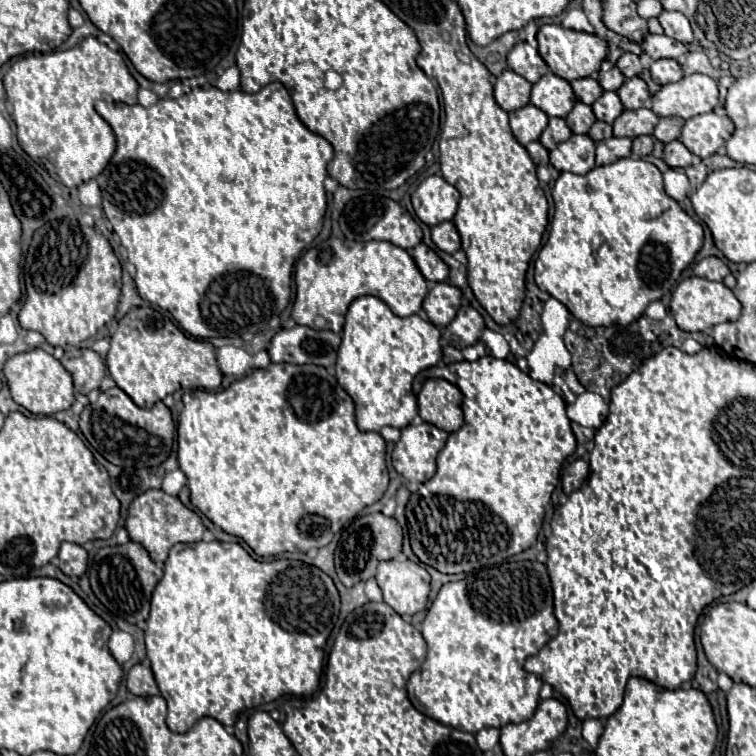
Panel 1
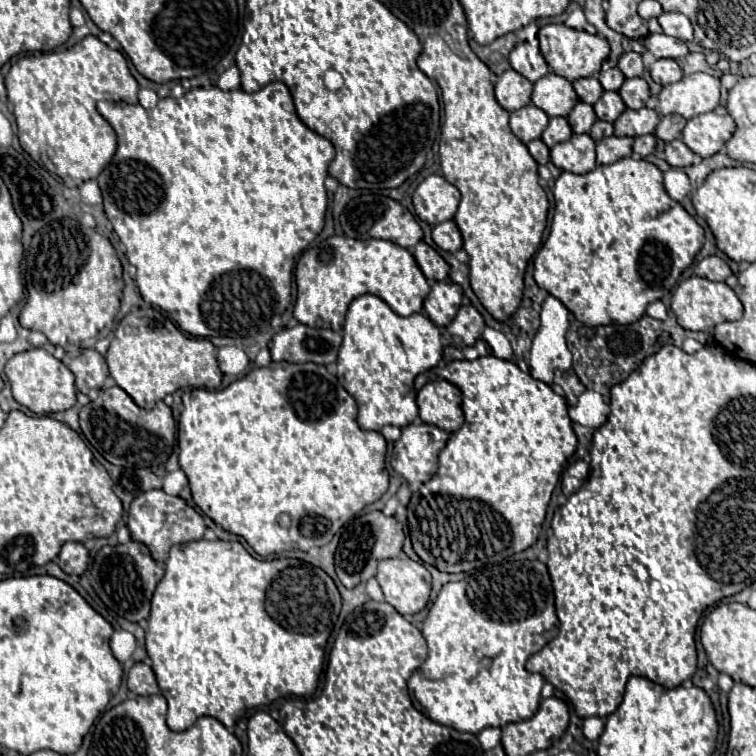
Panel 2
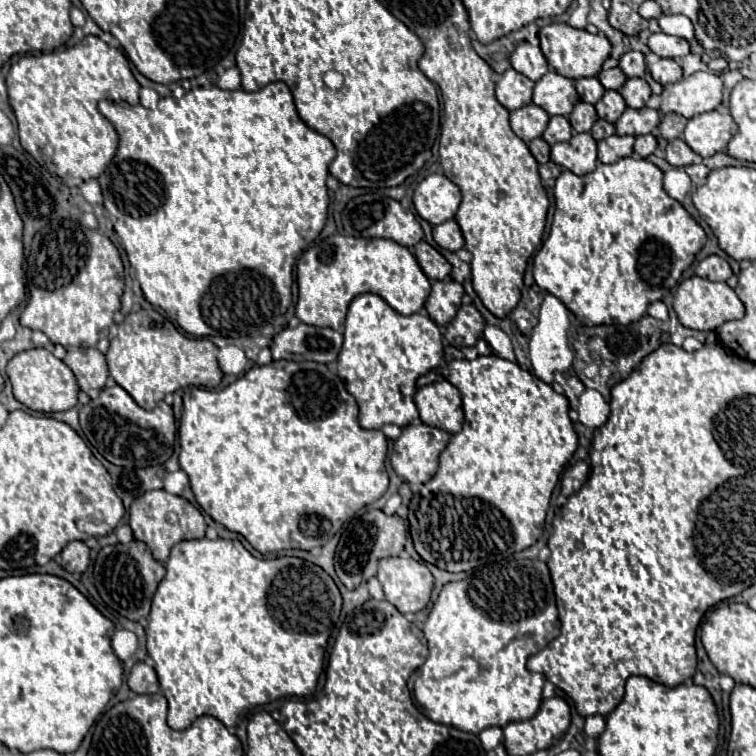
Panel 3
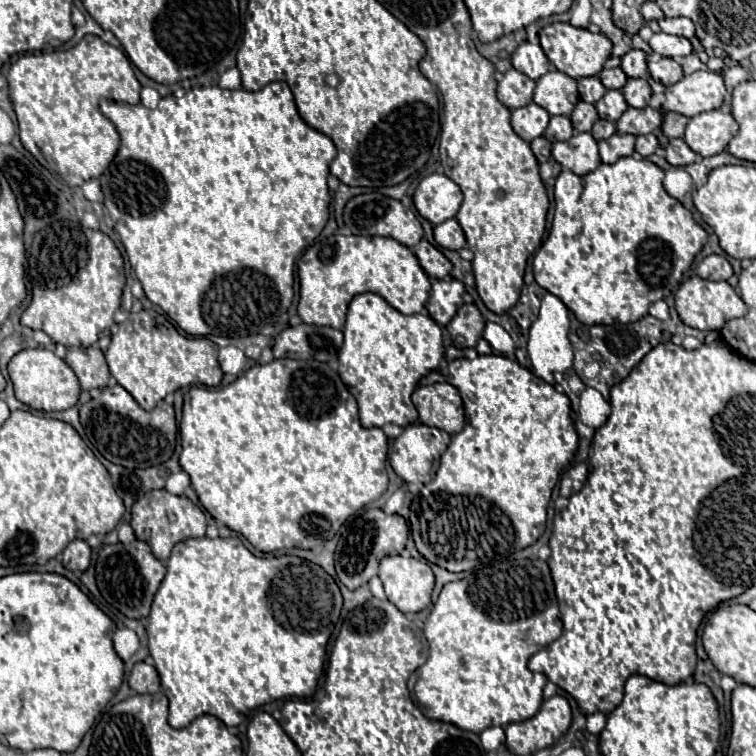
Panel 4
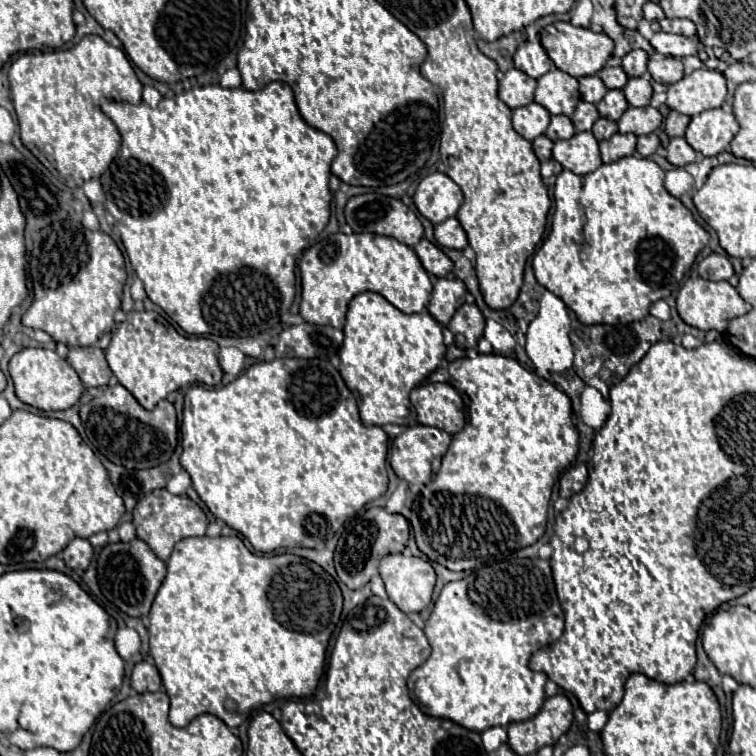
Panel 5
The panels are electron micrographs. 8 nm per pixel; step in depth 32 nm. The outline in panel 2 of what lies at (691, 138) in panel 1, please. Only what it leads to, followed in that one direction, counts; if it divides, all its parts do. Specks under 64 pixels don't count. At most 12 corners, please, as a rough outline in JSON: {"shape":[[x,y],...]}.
{"shape":[[706,112],[688,120],[682,140],[708,158],[726,146],[736,124]]}

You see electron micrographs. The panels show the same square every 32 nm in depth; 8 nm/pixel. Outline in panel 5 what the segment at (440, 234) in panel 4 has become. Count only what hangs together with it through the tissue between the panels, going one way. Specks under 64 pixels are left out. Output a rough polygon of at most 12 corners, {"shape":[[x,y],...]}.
{"shape":[[456,218],[436,224],[434,236],[446,248],[468,246],[462,224]]}

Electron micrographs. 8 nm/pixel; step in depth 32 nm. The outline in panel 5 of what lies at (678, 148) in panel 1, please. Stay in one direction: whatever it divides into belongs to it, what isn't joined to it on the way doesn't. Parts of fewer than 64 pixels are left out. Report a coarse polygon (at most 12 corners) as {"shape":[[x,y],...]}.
{"shape":[[672,138],[666,158],[674,166],[698,160],[684,138]]}

